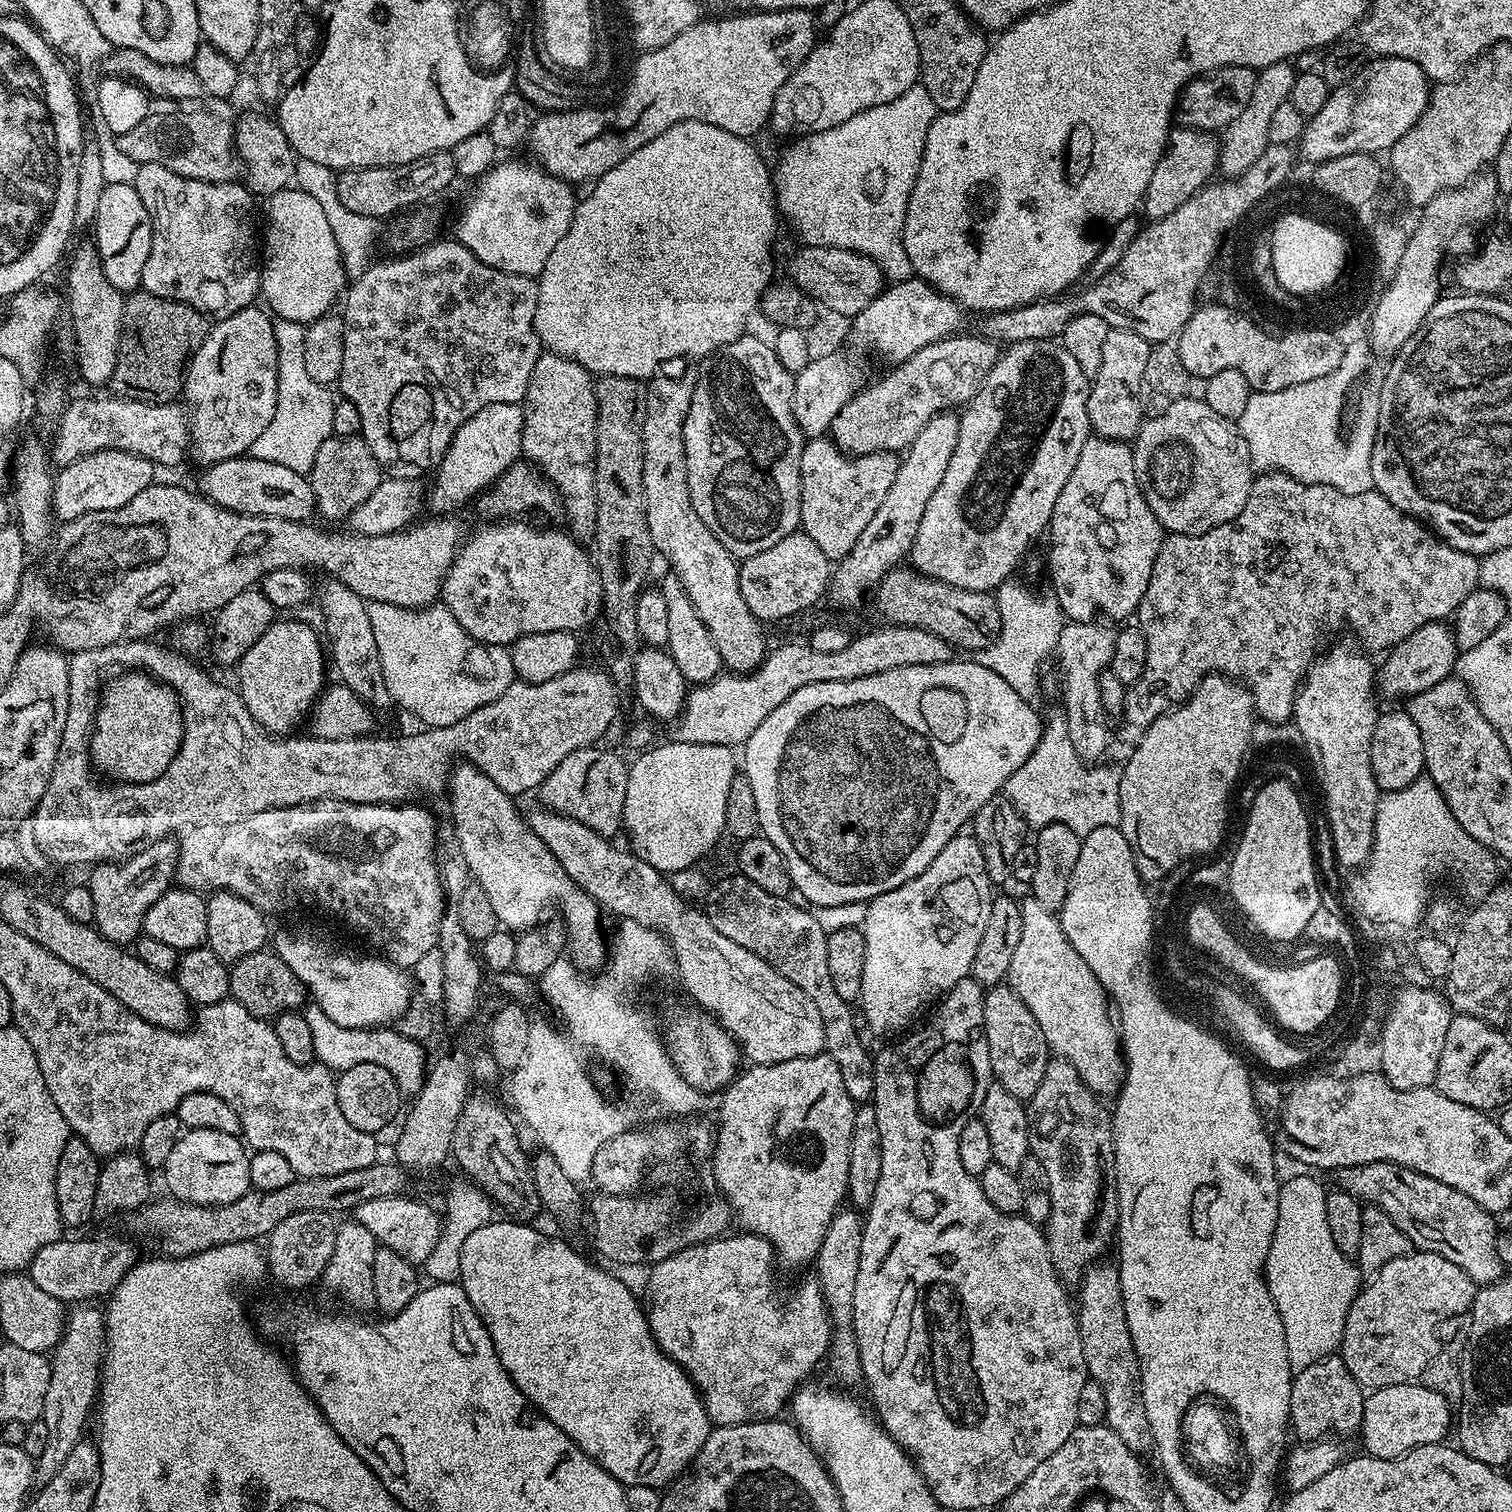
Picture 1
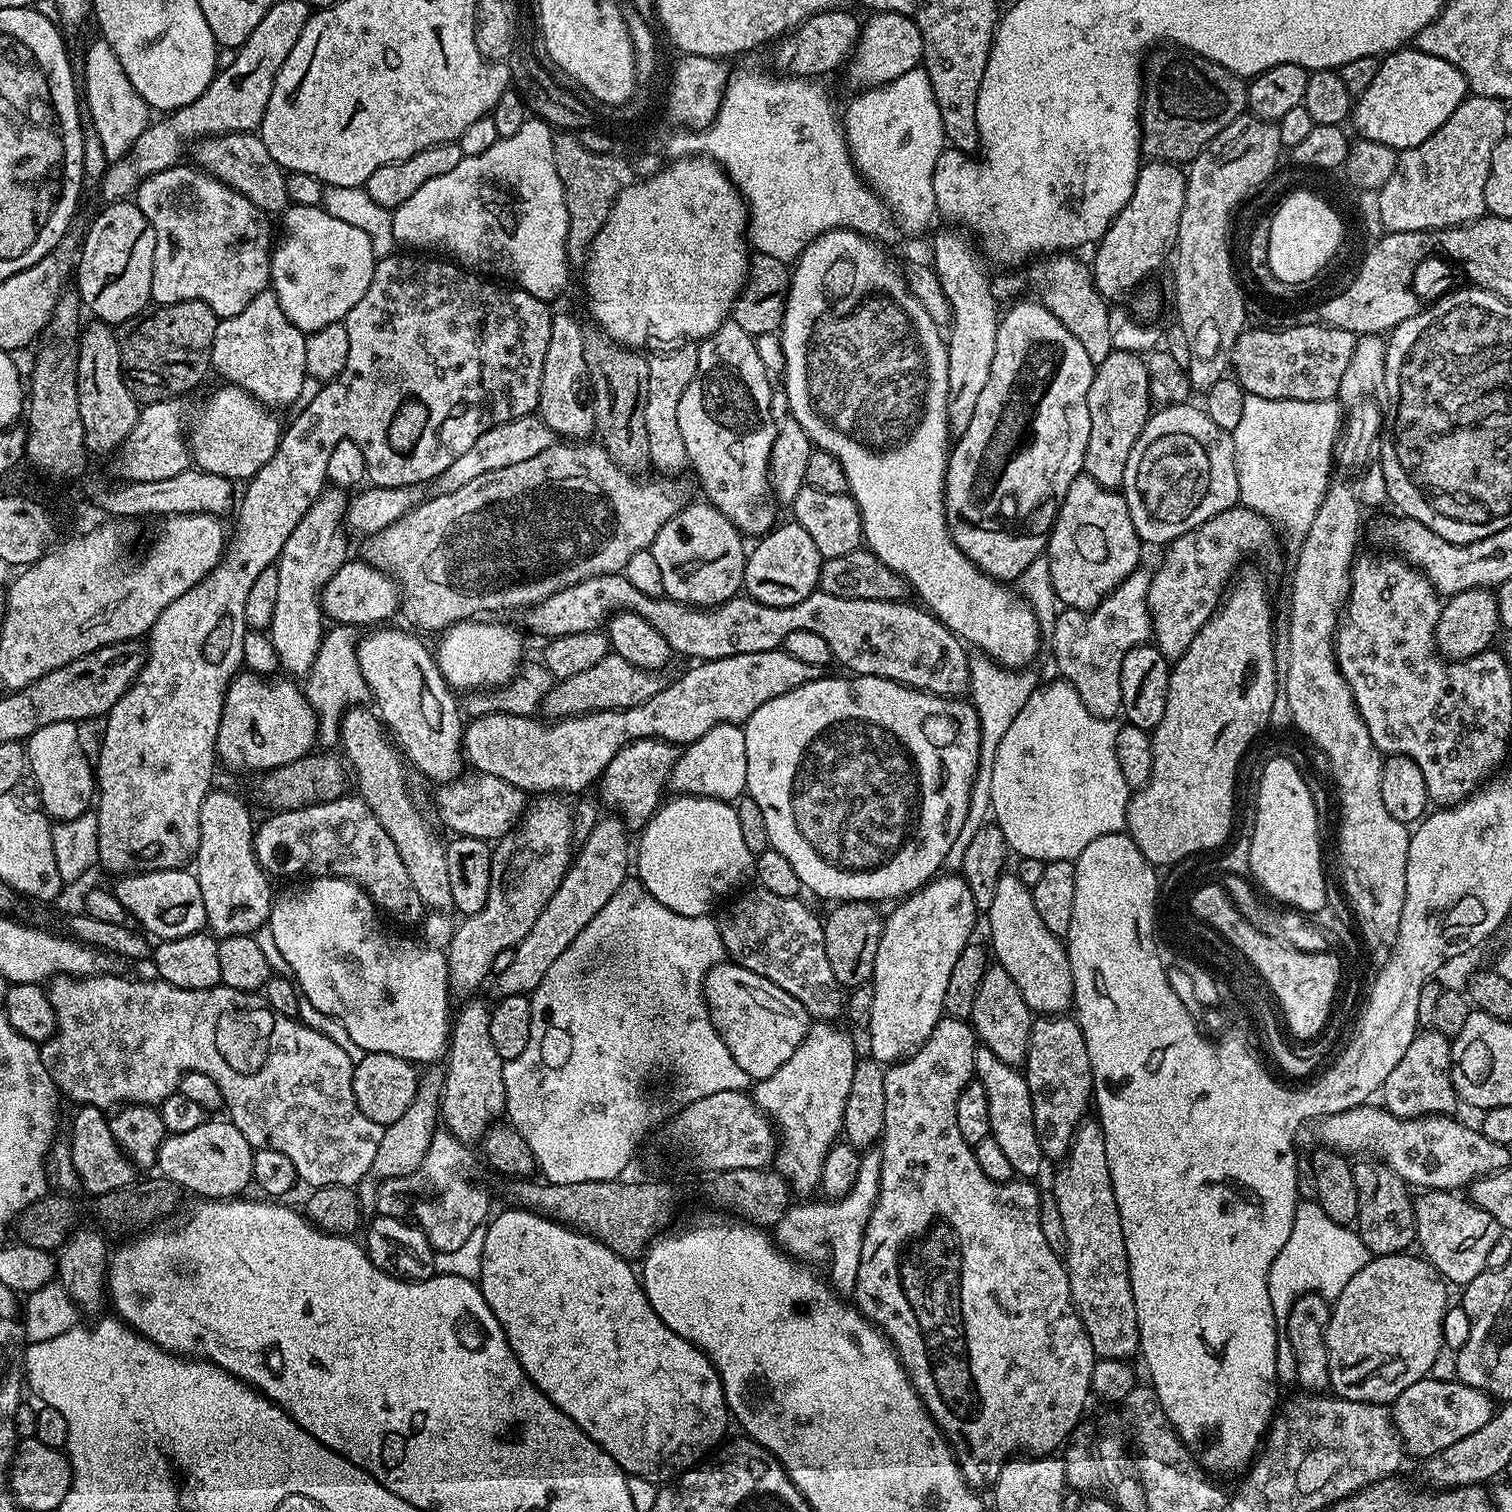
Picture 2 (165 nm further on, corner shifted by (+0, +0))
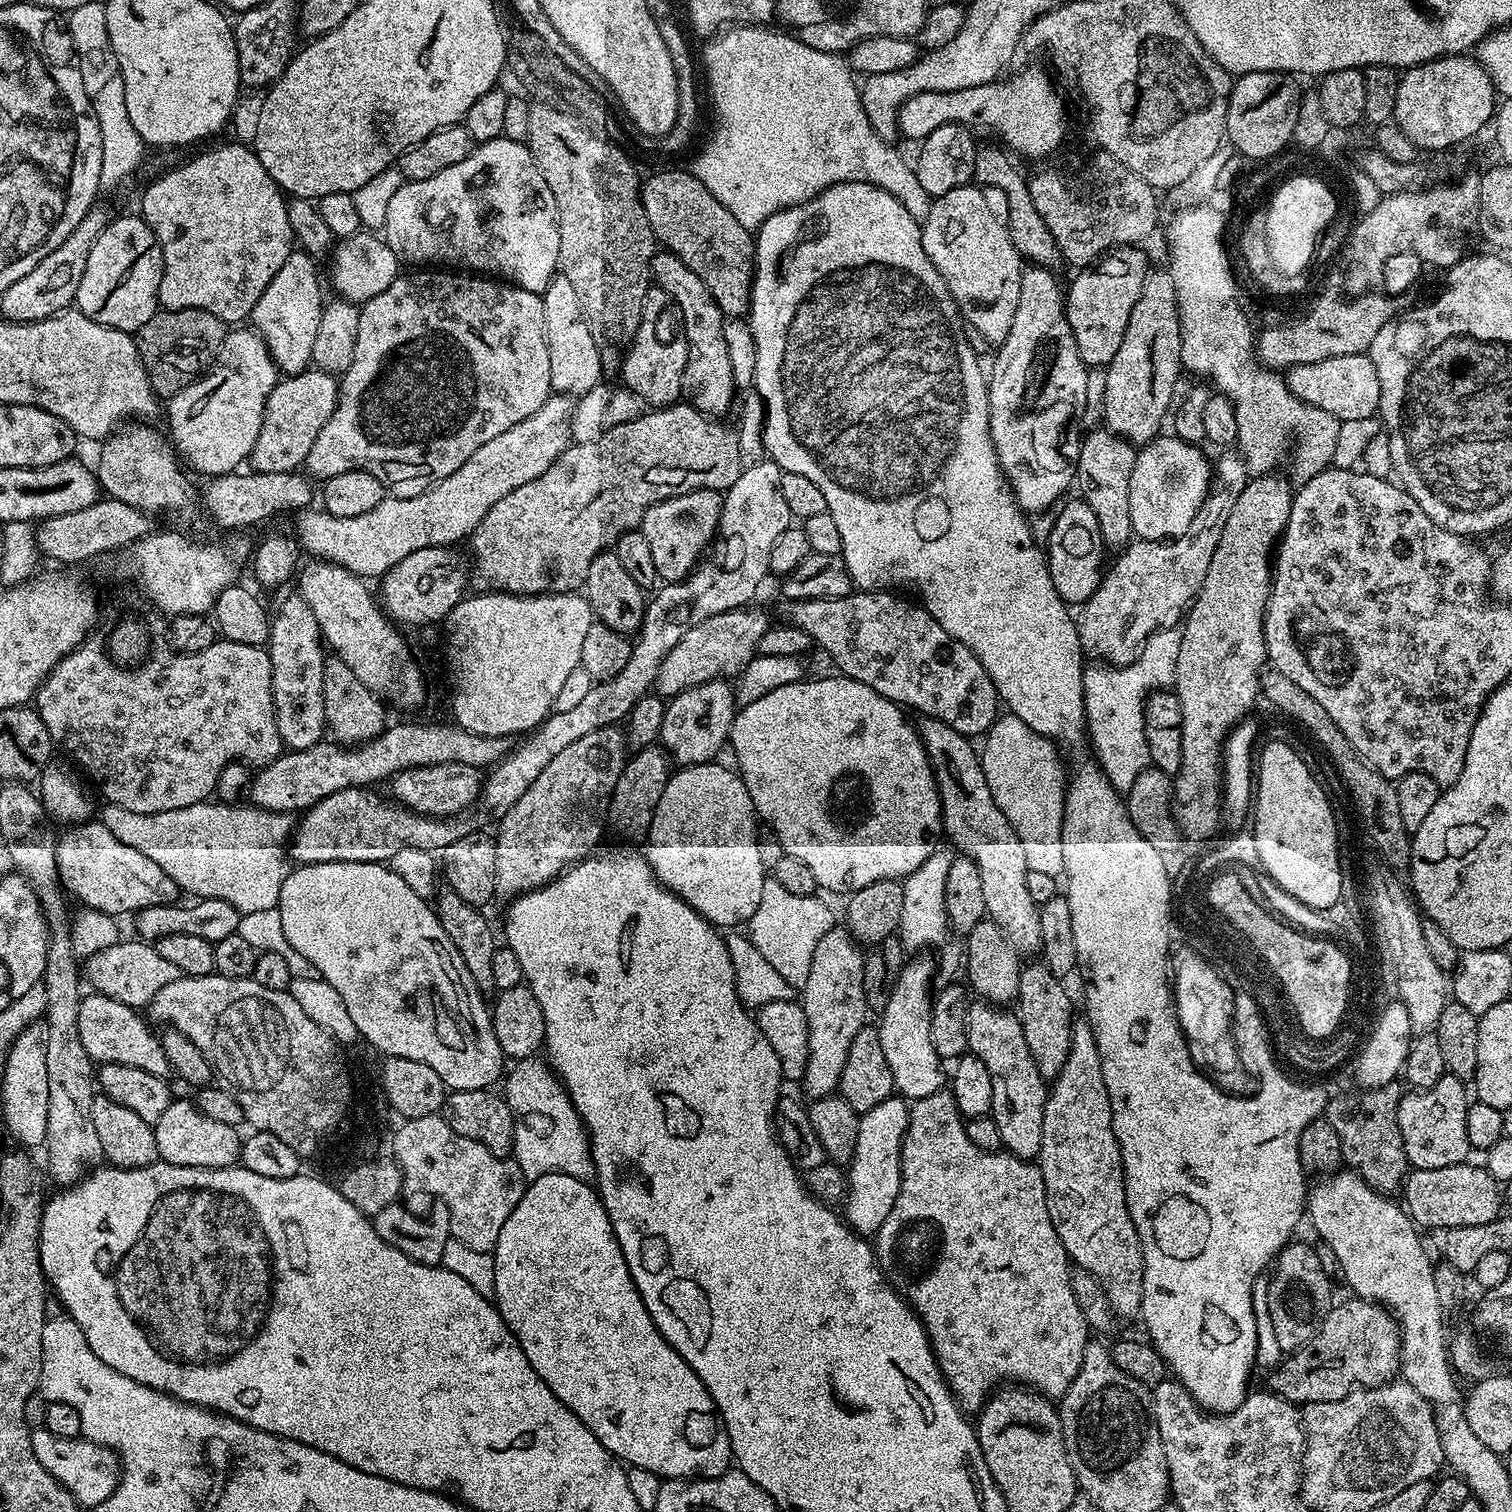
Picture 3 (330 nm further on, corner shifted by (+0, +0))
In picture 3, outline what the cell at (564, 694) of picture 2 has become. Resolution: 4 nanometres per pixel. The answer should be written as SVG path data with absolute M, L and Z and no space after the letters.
M745 606L731 609L726 613L714 614L714 618L706 618L706 622L698 622L698 626L686 630L686 634L662 658L662 666L654 681L654 688L661 697L671 698L687 688L705 684L717 678L735 678L741 670L758 655L756 647L770 627L768 616L760 608Z

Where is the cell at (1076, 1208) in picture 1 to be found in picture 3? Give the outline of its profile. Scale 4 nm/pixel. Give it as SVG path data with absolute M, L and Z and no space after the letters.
M1028 962L1020 969L1020 994L1015 1001L1014 1011L1020 1017L1022 1034L1026 1034L1026 1046L1030 1046L1030 1054L1034 1054L1038 1074L1042 1074L1045 1082L1056 1079L1062 1066L1066 1066L1066 1058L1070 1054L1074 1023L1072 1000L1060 984L1063 984L1061 977L1055 976L1043 962Z

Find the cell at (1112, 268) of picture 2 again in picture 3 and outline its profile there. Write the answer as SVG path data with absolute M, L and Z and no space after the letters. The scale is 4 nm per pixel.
M1117 246L1100 257L1094 270L1077 271L1072 285L1066 288L1066 311L1070 330L1074 334L1078 354L1089 369L1104 368L1114 358L1114 354L1118 354L1118 346L1122 346L1122 334L1130 322L1130 310L1134 310L1134 302L1138 302L1144 283L1150 275L1148 260L1140 251L1141 249L1136 246Z

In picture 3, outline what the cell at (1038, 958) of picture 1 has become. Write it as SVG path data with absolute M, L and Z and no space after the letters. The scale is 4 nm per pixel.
M932 716L919 717L918 731L936 774L936 790L940 793L944 819L943 835L952 839L957 853L970 857L978 866L987 919L999 926L1006 942L1010 942L1017 954L1024 958L1035 957L1042 942L1042 922L1040 909L1026 890L1026 850L1022 850L1018 834L990 794L977 749L972 749L973 741Z

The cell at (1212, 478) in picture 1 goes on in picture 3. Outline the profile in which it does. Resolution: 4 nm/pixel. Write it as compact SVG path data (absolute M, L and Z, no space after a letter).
M1161 434L1148 444L1143 445L1143 447L1137 451L1136 461L1134 462L1134 474L1130 474L1130 522L1132 523L1133 533L1135 533L1139 539L1172 540L1176 536L1182 534L1186 528L1190 526L1190 522L1194 522L1194 518L1198 514L1202 502L1208 497L1208 493L1214 483L1214 464L1211 459L1208 461L1207 458L1204 457L1204 450L1203 447L1188 444L1185 440L1178 439L1174 434Z

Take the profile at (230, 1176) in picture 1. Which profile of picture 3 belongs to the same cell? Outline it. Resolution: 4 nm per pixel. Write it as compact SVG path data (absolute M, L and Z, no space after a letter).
M173 1099L170 1106L154 1125L160 1160L174 1166L198 1166L199 1168L231 1168L239 1161L242 1136L226 1122L206 1118L191 1099Z

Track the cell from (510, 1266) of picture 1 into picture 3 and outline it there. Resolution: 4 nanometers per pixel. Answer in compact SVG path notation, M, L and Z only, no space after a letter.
M561 1172L546 1174L531 1181L525 1187L522 1202L518 1202L514 1210L510 1210L510 1218L506 1218L506 1222L502 1225L492 1257L494 1258L494 1290L496 1291L494 1303L500 1311L500 1317L504 1319L504 1324L522 1346L522 1354L526 1354L526 1362L534 1366L538 1378L542 1378L542 1382L550 1386L552 1393L592 1431L594 1438L598 1438L598 1442L602 1442L602 1446L606 1446L608 1452L625 1465L650 1470L654 1475L669 1480L711 1478L729 1471L734 1460L732 1441L729 1440L728 1432L724 1429L724 1421L720 1418L716 1404L712 1401L712 1396L706 1390L706 1386L698 1378L696 1371L684 1361L682 1354L678 1354L678 1350L674 1350L674 1346L670 1346L670 1342L666 1342L654 1318L650 1318L640 1297L638 1286L626 1266L622 1246L618 1246L618 1238L612 1229L608 1211L600 1200L600 1193L589 1181L570 1178L570 1174Z

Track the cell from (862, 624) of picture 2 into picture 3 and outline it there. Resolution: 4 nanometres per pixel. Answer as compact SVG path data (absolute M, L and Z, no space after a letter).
M856 590L849 595L843 596L842 598L834 598L833 600L789 600L783 605L785 607L783 619L787 621L787 623L793 624L798 630L806 630L806 634L809 638L818 645L818 648L820 644L821 650L840 667L837 669L839 669L843 675L848 676L852 680L862 682L866 686L870 686L870 690L882 694L882 698L892 700L905 709L911 710L911 708L913 708L916 714L932 716L936 720L946 722L946 726L958 730L963 736L969 738L983 737L988 729L992 727L998 715L998 709L996 709L996 704L998 708L998 697L994 682L990 682L990 674L986 674L982 662L978 662L976 655L962 642L958 642L953 636L946 634L946 630L942 630L942 626L938 626L938 622L924 607L916 602L911 604L908 600L911 599L905 598L900 594L893 594L888 590L882 592L861 592Z

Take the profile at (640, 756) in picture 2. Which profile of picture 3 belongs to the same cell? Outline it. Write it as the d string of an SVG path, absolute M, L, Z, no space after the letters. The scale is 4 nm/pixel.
M717 678L687 688L667 701L659 743L675 763L677 760L677 765L711 764L729 743L737 711L736 693L727 679Z

